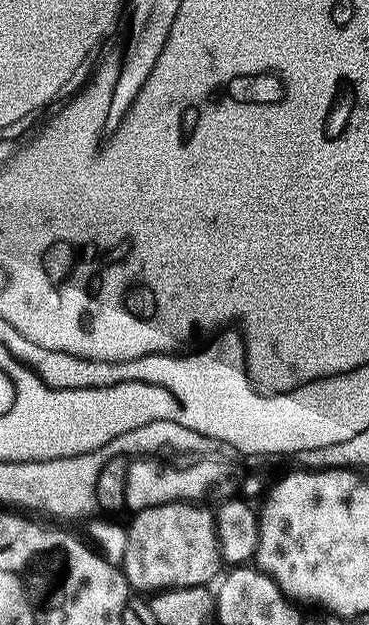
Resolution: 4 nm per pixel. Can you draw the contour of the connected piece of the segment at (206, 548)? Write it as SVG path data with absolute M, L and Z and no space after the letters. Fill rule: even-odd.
M174 501L167 504L159 504L157 506L150 506L142 510L137 511L132 517L131 524L127 525L127 544L125 550L125 556L122 561L122 571L126 575L126 580L129 583L131 589L138 592L146 592L142 590L150 590L149 592L159 592L165 589L174 589L176 587L190 587L201 586L211 583L211 580L218 572L220 566L222 567L222 555L220 547L218 546L218 539L216 537L215 515L210 509L209 511L202 508L203 505L193 504L185 501Z

